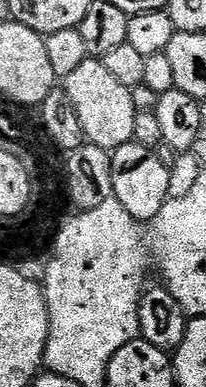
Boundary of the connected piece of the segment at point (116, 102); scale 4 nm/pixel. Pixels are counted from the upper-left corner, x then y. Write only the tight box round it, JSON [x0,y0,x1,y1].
[61,58,136,153]

